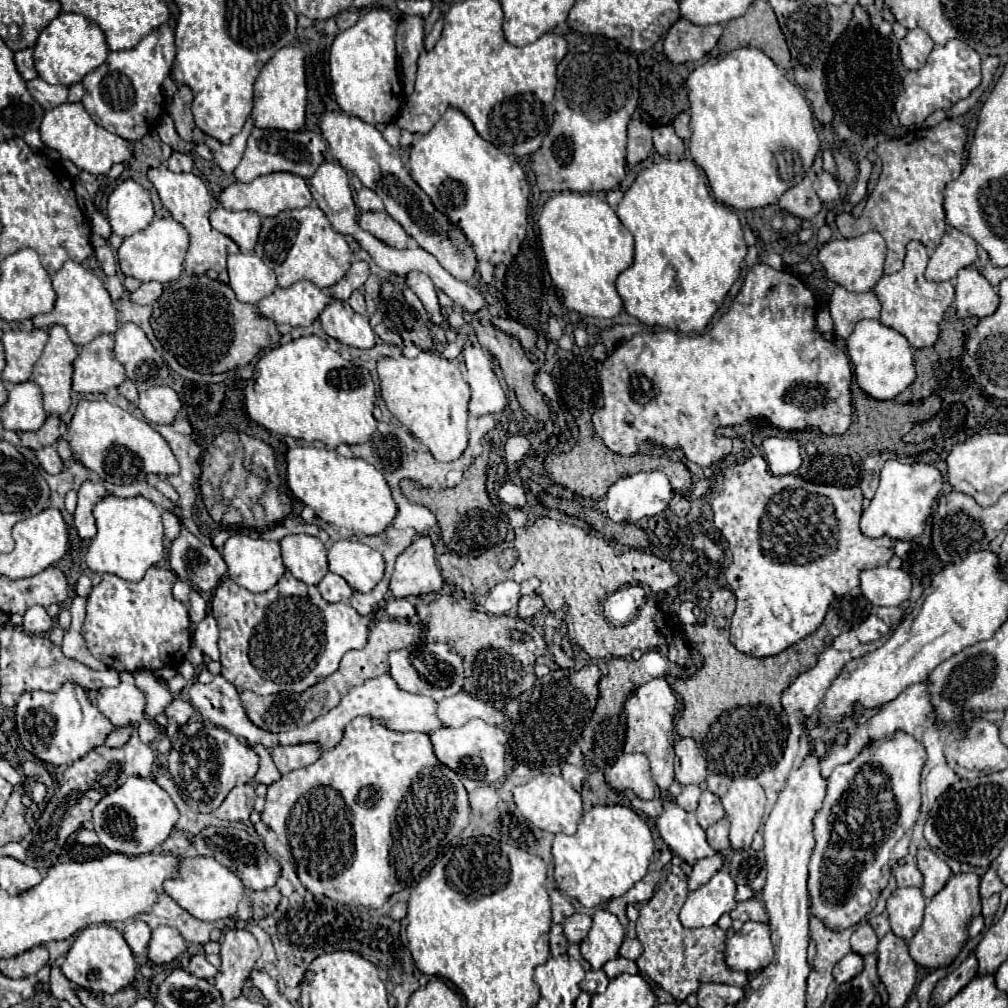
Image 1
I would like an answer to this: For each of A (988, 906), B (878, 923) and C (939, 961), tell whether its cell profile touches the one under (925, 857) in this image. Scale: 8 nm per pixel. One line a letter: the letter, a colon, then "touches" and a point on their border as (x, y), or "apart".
A: apart
B: apart
C: touches (941, 888)

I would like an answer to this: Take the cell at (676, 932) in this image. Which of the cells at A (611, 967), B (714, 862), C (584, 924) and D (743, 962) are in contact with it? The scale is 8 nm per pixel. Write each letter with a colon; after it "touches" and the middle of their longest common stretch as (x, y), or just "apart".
A: touches (637, 967)
B: touches (687, 885)
C: apart
D: touches (727, 963)

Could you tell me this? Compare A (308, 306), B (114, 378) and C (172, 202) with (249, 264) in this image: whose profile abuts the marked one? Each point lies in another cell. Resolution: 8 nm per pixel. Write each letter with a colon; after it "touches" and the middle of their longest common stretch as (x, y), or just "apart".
A: touches (267, 295)
B: apart
C: touches (227, 257)

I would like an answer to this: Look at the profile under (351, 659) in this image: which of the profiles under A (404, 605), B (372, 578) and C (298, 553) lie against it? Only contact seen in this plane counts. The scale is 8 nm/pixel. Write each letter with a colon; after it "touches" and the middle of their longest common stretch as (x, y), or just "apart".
A: touches (395, 618)
B: apart
C: apart

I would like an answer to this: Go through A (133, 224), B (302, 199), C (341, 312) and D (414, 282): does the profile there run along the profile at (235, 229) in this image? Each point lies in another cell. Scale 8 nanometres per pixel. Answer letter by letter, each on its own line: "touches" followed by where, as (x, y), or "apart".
A: apart
B: touches (239, 210)
C: apart
D: apart

